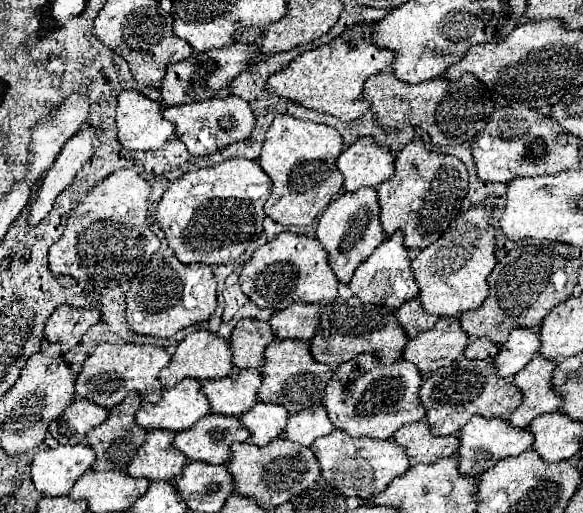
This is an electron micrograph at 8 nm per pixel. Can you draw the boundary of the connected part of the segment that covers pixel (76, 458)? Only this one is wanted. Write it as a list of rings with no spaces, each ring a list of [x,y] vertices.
[[[88,444],[40,450],[32,462],[32,482],[44,496],[66,496],[94,460],[96,452]]]

